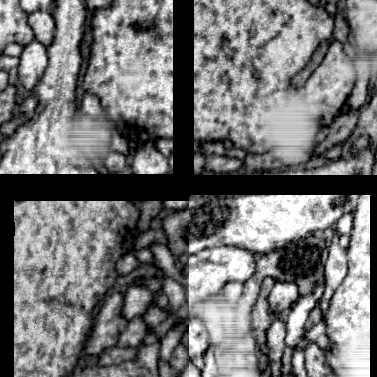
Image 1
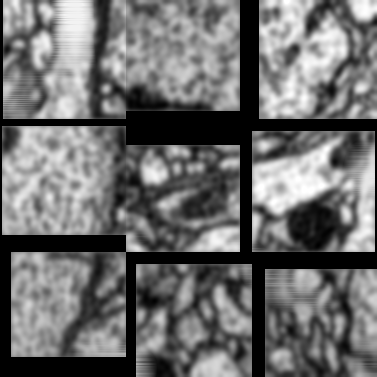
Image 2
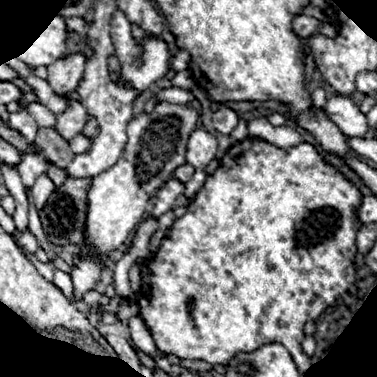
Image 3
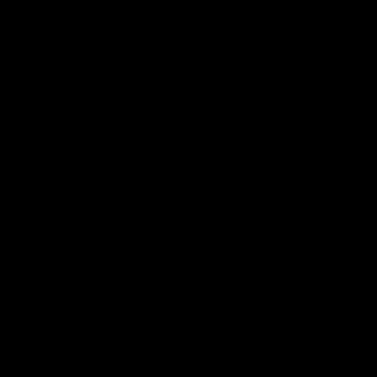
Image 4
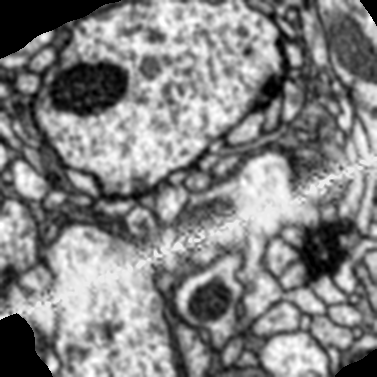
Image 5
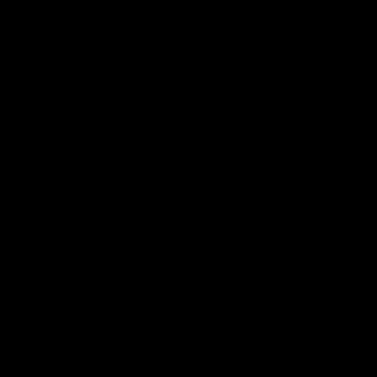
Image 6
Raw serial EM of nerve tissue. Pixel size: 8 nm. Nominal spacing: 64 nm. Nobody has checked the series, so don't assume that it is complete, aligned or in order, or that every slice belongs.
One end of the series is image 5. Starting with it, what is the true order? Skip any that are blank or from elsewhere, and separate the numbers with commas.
5, 3, 1, 2

